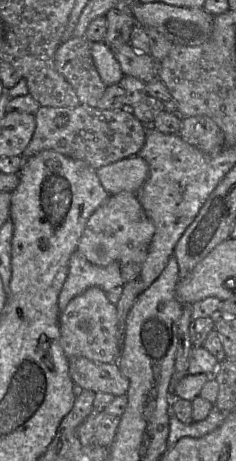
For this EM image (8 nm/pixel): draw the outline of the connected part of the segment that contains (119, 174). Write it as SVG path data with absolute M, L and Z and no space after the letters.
M140 156L122 159L97 169L98 179L109 195L122 191L136 193L149 175L149 165Z

